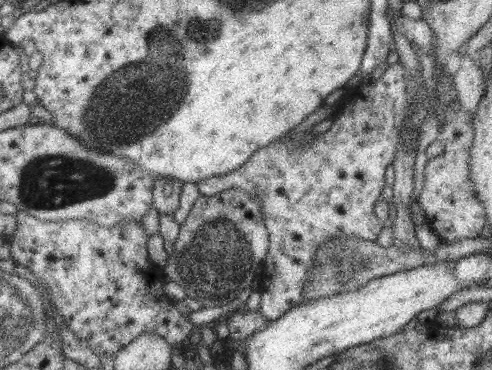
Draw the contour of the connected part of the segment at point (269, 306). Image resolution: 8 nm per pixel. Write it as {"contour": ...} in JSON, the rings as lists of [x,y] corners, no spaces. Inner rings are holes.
{"contour":[[[396,62],[389,66],[378,80],[360,86],[360,95],[350,97],[352,111],[340,111],[338,115],[334,115],[334,125],[326,132],[305,142],[298,141],[296,134],[290,135],[288,132],[283,138],[257,148],[238,169],[224,175],[202,178],[197,183],[202,195],[211,196],[230,188],[238,188],[255,195],[261,201],[270,241],[259,274],[258,291],[261,293],[261,306],[258,312],[262,319],[274,321],[298,305],[303,294],[303,285],[311,274],[309,269],[315,260],[315,251],[324,241],[334,237],[360,237],[366,241],[376,241],[378,234],[384,229],[380,217],[374,212],[374,203],[381,198],[380,193],[386,187],[384,172],[386,167],[393,163],[398,146],[403,144],[401,135],[404,132],[412,132],[415,135],[413,151],[416,154],[420,128],[429,112],[429,109],[426,109],[426,104],[430,103],[429,95],[423,86],[421,71],[422,67],[419,73],[409,75],[401,67],[401,63]],[[352,127],[356,131],[354,135],[360,135],[358,139],[366,137],[368,141],[350,141]]]}

